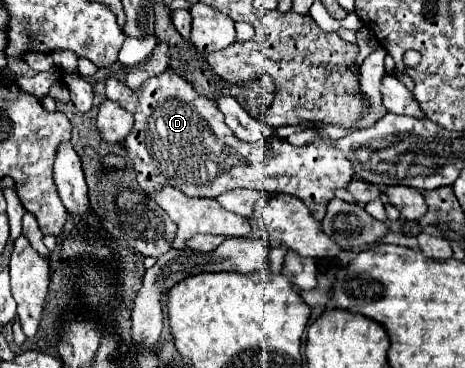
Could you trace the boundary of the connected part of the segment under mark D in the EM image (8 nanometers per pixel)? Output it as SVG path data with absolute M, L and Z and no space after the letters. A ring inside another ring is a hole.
M166 69L162 75L150 77L136 91L132 91L114 77L108 77L106 97L118 101L126 111L132 111L134 115L134 127L130 135L126 135L124 147L138 175L138 183L146 193L154 193L164 185L172 185L188 197L212 197L212 199L236 187L258 189L268 193L288 193L298 197L310 209L310 213L318 221L322 221L328 201L334 199L334 191L338 187L346 187L348 181L352 181L354 177L350 161L328 139L312 139L312 143L306 143L304 147L294 147L280 137L266 139L264 143L244 143L236 139L232 131L228 131L224 123L224 115L220 113L216 103L198 95L194 87L188 81L184 81L180 75L176 75L172 69Z

